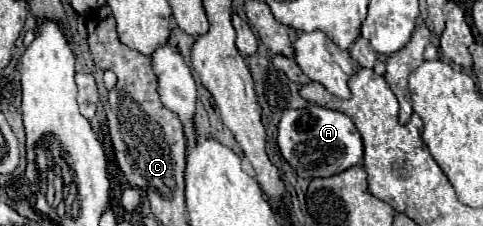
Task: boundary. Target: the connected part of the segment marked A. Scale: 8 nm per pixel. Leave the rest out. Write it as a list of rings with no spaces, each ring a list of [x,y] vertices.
[[[308,104],[306,108],[286,110],[278,124],[278,148],[286,162],[298,172],[302,178],[322,178],[340,174],[362,162],[364,148],[360,132],[354,122],[336,110],[322,108],[316,104]]]

